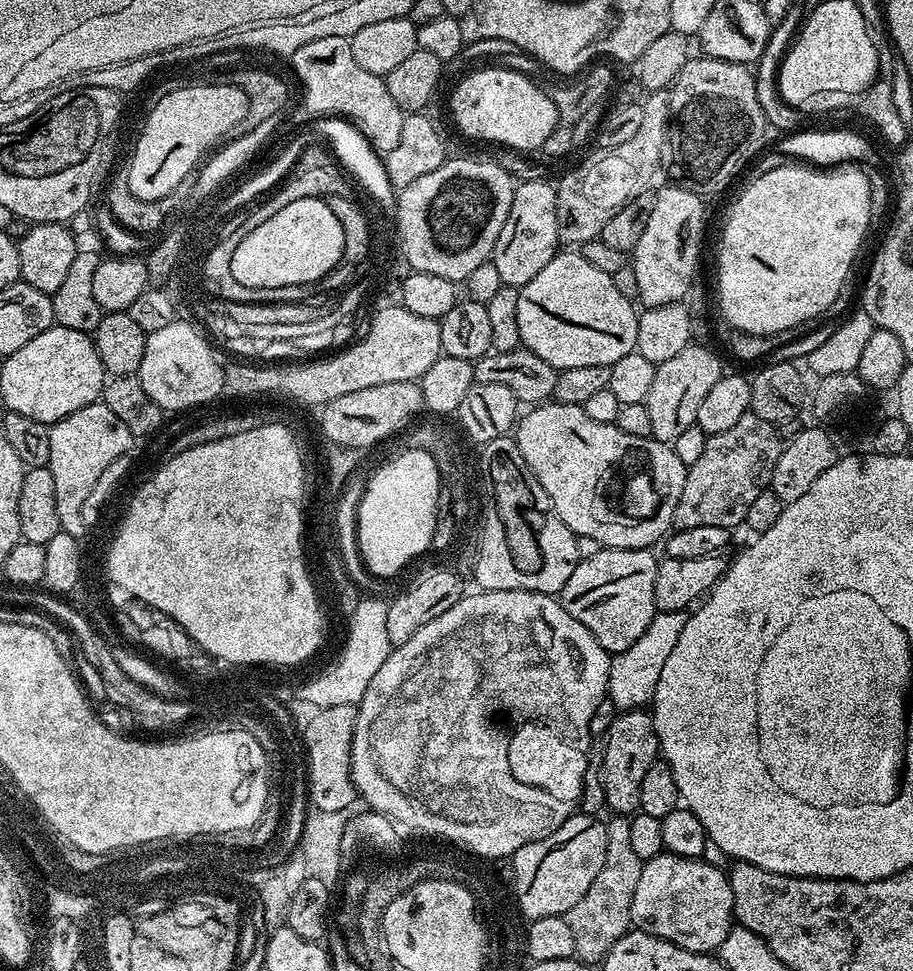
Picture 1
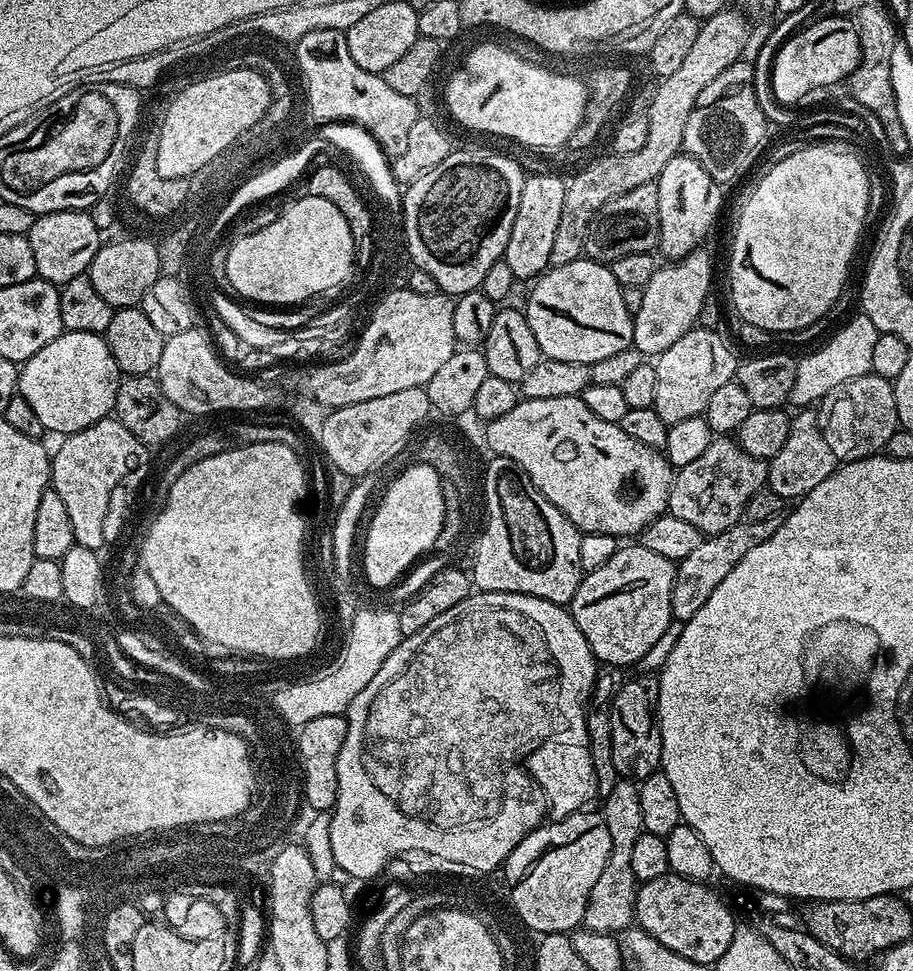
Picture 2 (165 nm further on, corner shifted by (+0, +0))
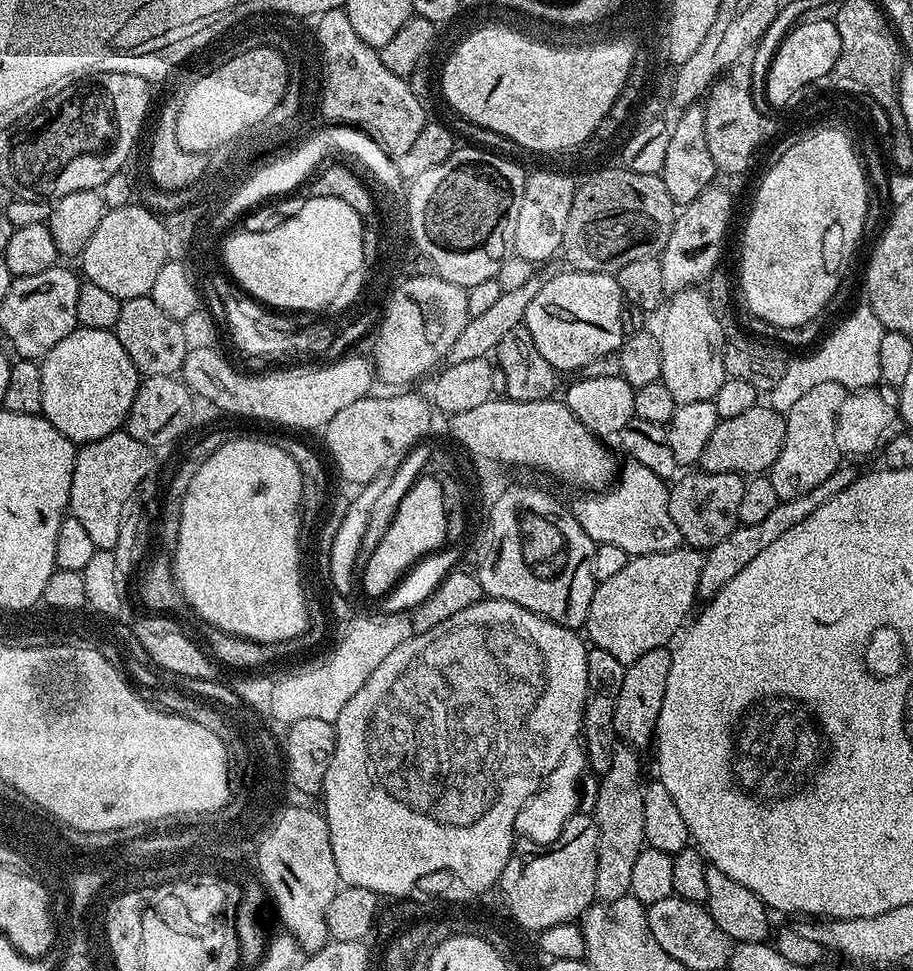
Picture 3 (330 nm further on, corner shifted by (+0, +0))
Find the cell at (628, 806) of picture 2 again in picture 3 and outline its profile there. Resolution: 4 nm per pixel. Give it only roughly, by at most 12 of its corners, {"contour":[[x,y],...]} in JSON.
{"contour":[[640,756],[598,780],[596,900],[630,893],[644,847]]}

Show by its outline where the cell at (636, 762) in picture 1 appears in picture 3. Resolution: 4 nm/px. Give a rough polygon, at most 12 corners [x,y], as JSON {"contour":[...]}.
{"contour":[[672,652],[624,669],[614,730],[627,747],[653,743]]}

